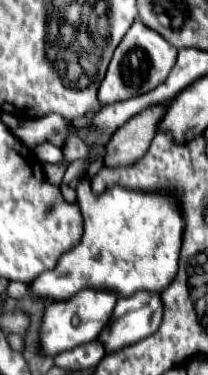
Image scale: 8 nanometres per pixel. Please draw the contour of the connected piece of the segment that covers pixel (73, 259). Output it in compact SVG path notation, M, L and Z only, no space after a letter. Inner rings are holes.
M87 173L79 175L77 183L77 203L83 215L85 233L77 247L67 251L55 269L45 271L31 283L31 291L41 299L69 299L81 289L105 289L115 291L121 297L129 297L135 291L155 291L161 293L177 273L177 261L185 231L185 217L179 199L171 191L131 191L127 187L113 185L103 193L93 193Z

